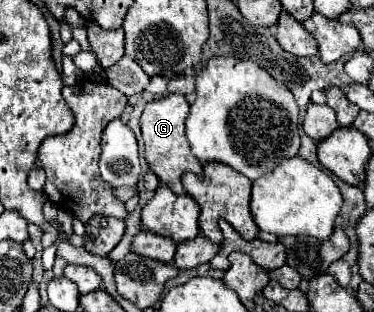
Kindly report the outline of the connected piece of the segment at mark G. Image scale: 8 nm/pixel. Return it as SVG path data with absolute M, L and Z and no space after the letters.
M167 95L163 99L149 101L143 109L141 119L139 119L143 141L145 141L145 159L147 159L149 167L153 169L153 173L163 183L167 183L177 195L185 193L183 183L181 183L183 173L187 173L187 171L191 171L195 175L203 173L201 161L191 153L189 141L185 137L187 113L189 113L189 103L187 103L185 95Z

